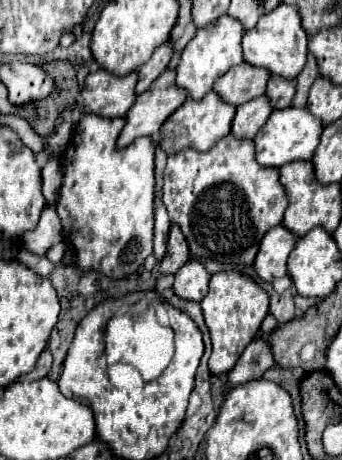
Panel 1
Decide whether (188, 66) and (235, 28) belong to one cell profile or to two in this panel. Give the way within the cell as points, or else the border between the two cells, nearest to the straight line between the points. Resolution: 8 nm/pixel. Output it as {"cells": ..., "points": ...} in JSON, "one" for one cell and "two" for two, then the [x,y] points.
{"cells":"one","points":[[187,62],[196,60],[223,42]]}

